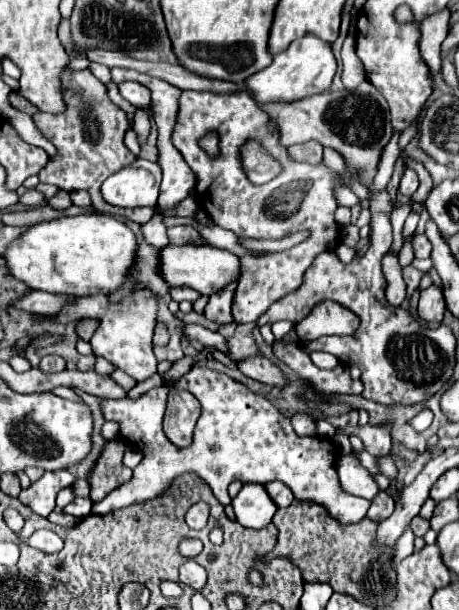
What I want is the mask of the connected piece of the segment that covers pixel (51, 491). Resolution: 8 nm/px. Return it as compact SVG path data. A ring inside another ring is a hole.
M46 471L38 481L34 481L28 489L22 489L20 501L24 505L30 505L34 513L47 518L56 506L56 495L60 489L74 483L74 475L66 475L70 471Z

